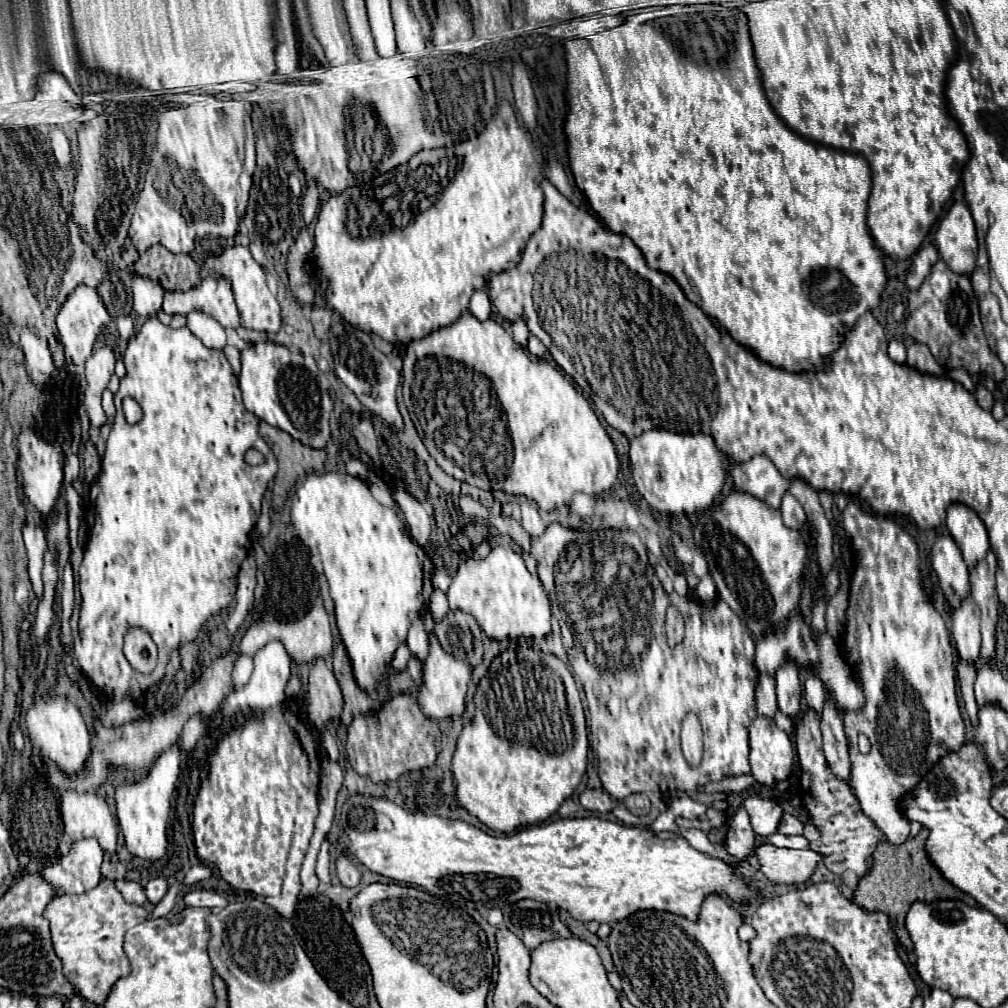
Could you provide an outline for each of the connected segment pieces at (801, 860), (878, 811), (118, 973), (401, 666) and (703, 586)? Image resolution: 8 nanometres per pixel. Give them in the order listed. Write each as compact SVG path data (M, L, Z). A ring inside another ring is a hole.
M771 844L757 846L755 856L761 864L759 870L763 872L763 876L771 884L785 884L785 886L797 886L807 882L817 866L817 860L821 860L821 856L809 848L787 850Z
M851 498L843 510L843 526L853 542L859 562L851 580L847 630L841 644L841 654L859 676L867 704L861 712L845 712L845 734L853 764L849 786L857 796L863 814L875 822L875 826L879 826L887 842L901 846L909 836L909 820L905 820L897 808L899 798L903 798L919 782L921 774L927 772L947 748L957 750L965 742L965 724L961 720L955 696L955 666L949 632L941 614L933 608L921 588L917 544L891 518L869 514L853 500L855 498ZM857 734L865 734L871 740L869 754L859 752Z
M103 880L97 888L81 894L57 894L45 906L43 918L51 924L51 940L55 954L63 962L63 974L81 994L81 998L103 1004L111 986L131 972L131 964L123 950L125 932L147 918L145 908L127 904L113 880Z
M401 644L401 646L399 646L399 650L395 650L395 654L391 656L389 666L391 666L391 668L395 668L395 670L405 670L407 660L409 660L411 656L412 654L409 646L407 644Z
M709 574L703 576L703 578L699 580L699 584L697 584L697 588L693 590L693 594L695 594L697 600L701 600L701 602L705 602L705 604L713 604L713 602L717 600L717 588L715 588L713 578L711 578Z

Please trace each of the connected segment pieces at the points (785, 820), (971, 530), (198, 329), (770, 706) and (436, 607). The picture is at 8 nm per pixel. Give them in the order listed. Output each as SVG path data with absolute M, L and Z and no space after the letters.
M785 814L785 816L781 818L781 826L779 826L777 832L781 832L781 834L803 834L803 824L801 824L801 820L797 820L795 816Z
M955 502L947 510L947 530L961 548L969 568L985 558L989 550L989 536L983 520L975 514L975 510Z
M209 314L201 320L187 320L187 328L207 346L207 348L223 348L225 346L225 328L215 322Z
M761 674L757 684L757 712L767 718L775 718L777 714L777 694L775 694L775 676Z
M433 590L427 610L435 618L435 622L441 622L445 618L445 614L449 612L449 606L447 606L447 598L445 598L445 594L441 590Z

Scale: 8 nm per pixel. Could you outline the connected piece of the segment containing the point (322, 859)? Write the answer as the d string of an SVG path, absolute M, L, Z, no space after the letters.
M325 838L325 842L321 844L321 852L319 852L319 858L317 858L317 878L321 884L331 884L331 878L329 878L329 854L331 850L331 840Z

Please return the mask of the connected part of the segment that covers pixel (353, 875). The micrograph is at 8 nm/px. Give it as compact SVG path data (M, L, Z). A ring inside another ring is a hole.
M339 854L339 858L337 858L337 876L339 876L339 880L345 888L359 886L361 874L363 874L361 866L355 864L355 860L351 860L347 854Z

